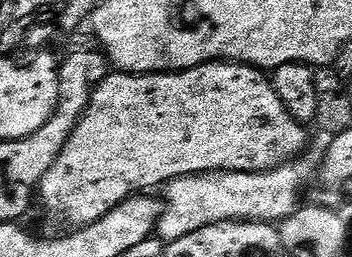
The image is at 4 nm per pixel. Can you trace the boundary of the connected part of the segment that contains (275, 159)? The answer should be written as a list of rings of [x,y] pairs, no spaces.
[[[200,66],[184,72],[145,74],[112,71],[92,92],[85,114],[57,162],[49,166],[37,196],[53,215],[71,224],[67,226],[92,224],[131,196],[158,189],[168,180],[203,172],[268,172],[302,153],[307,131],[285,110],[268,73],[258,68]]]

